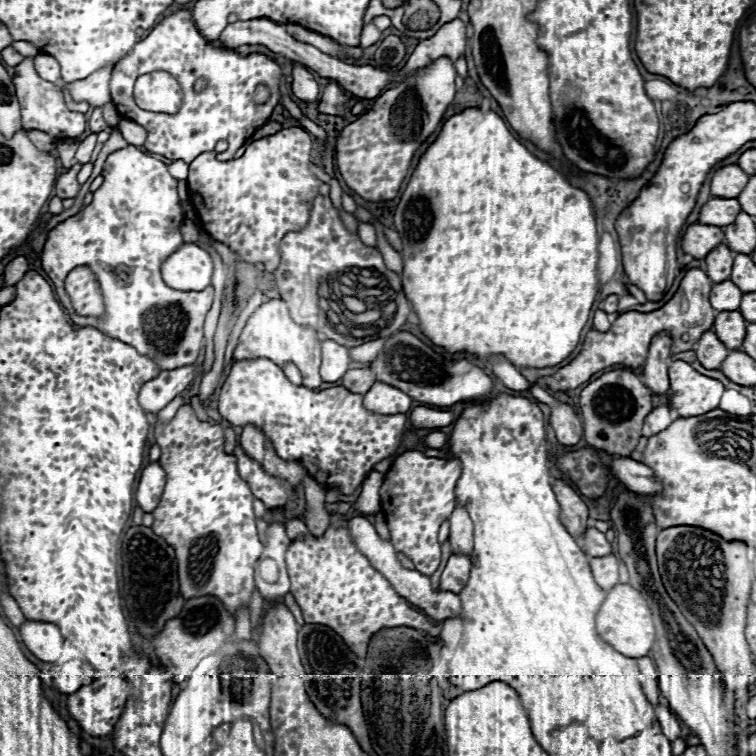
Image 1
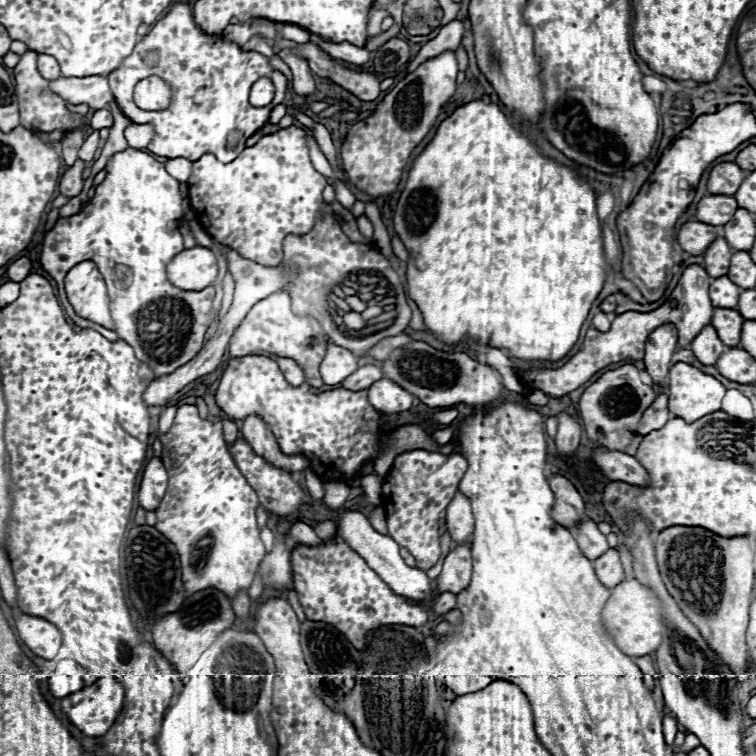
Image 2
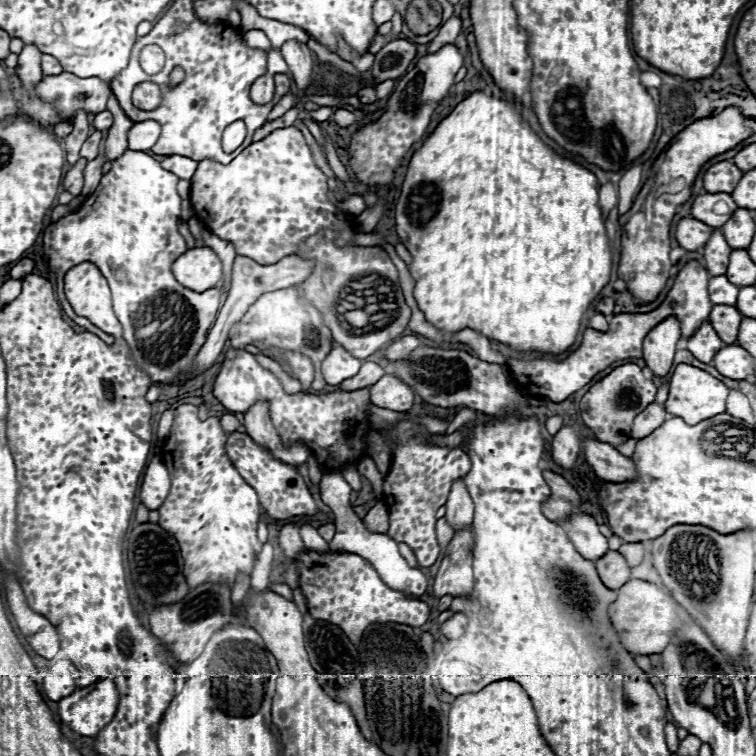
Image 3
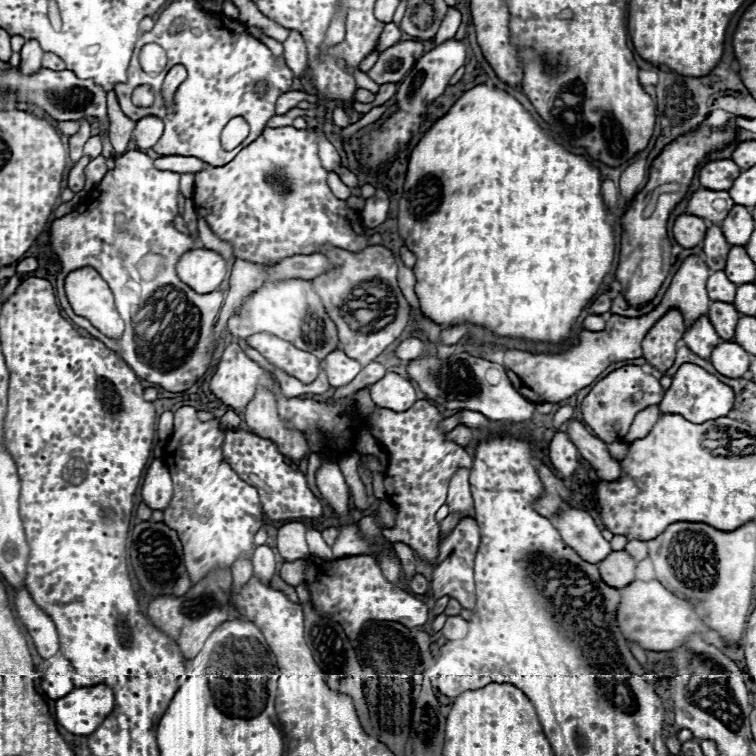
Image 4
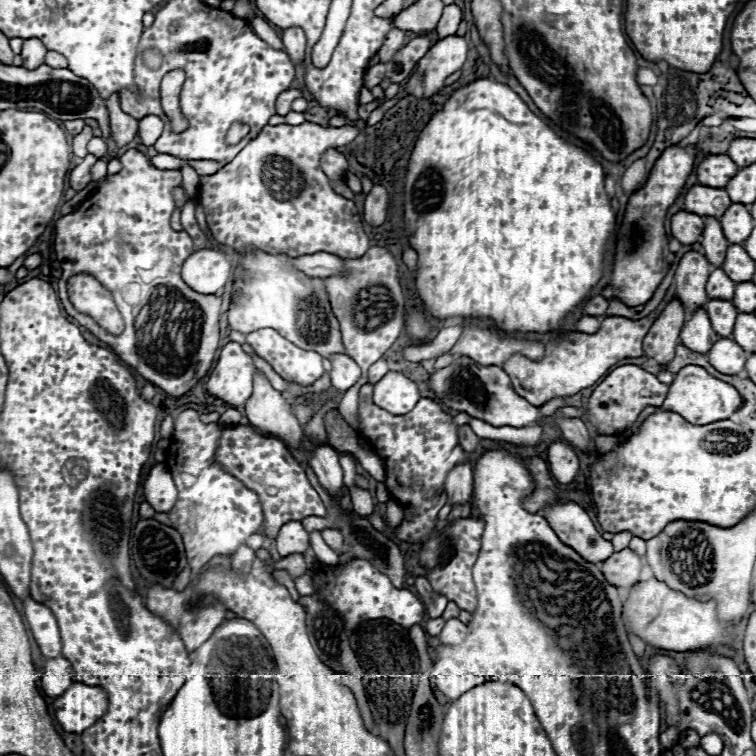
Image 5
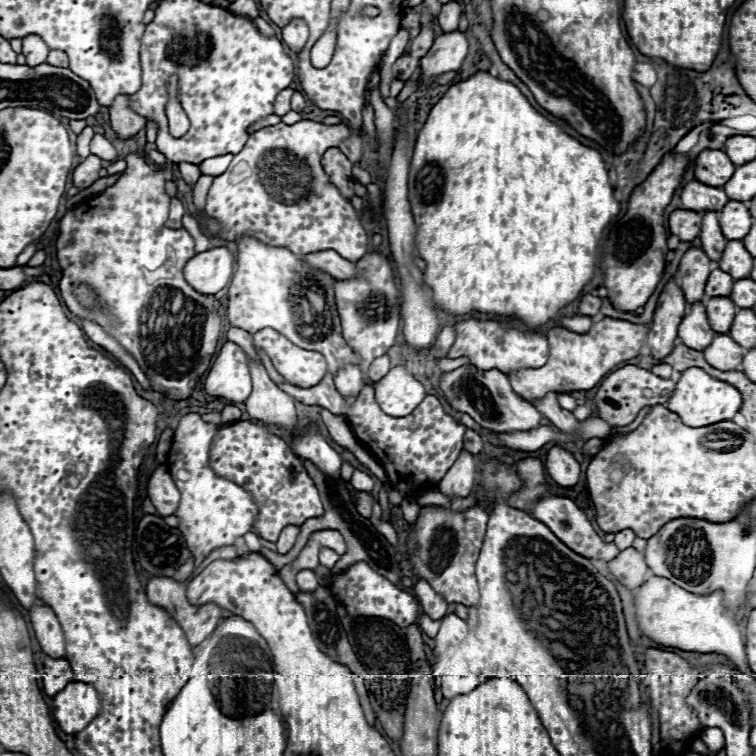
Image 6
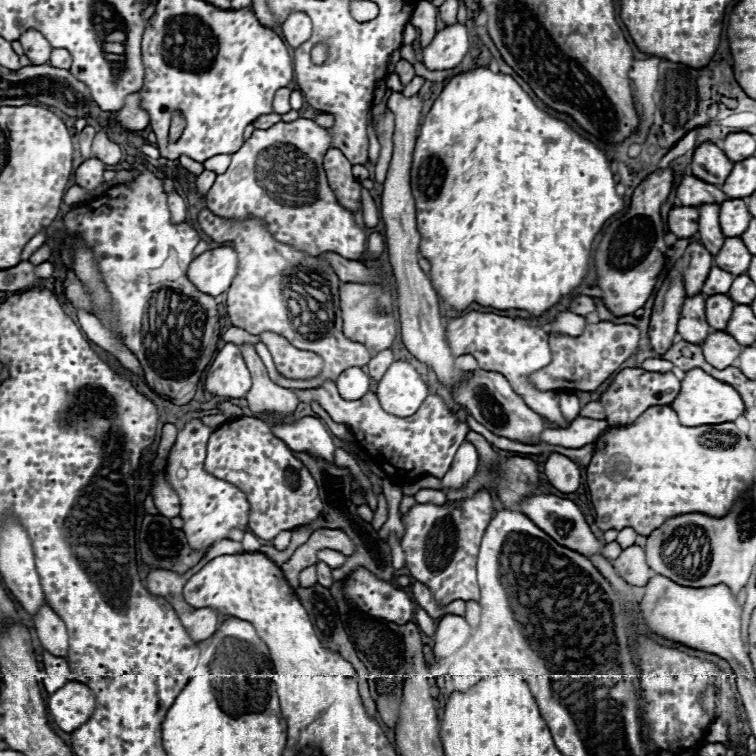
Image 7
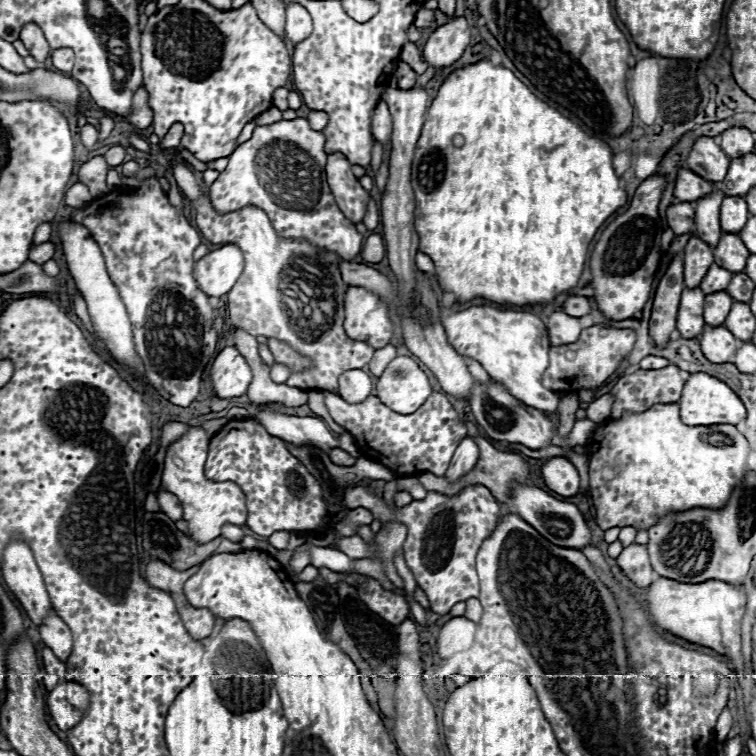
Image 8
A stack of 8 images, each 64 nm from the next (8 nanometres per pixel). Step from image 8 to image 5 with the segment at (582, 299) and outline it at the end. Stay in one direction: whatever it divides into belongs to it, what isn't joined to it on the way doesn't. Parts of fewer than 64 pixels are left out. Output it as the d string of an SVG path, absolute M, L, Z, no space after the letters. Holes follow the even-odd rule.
M594 296L584 304L584 312L588 316L604 316L606 308L608 308L608 300L604 296Z

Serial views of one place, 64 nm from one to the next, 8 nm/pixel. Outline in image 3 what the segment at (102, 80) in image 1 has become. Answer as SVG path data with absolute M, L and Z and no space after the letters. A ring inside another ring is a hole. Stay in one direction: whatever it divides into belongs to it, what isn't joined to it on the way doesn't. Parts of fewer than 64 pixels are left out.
M62 72L60 76L44 76L40 84L34 86L34 92L40 100L52 104L64 120L72 120L80 110L86 110L88 114L104 112L110 96L106 82L98 78L80 80L70 72Z

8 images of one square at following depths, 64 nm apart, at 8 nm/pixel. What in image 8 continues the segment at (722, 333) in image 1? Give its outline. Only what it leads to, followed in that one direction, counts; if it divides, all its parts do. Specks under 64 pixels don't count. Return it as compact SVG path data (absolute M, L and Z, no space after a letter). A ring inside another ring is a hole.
M712 292L706 294L704 300L704 322L710 326L722 326L730 308L732 308L732 298L726 292Z

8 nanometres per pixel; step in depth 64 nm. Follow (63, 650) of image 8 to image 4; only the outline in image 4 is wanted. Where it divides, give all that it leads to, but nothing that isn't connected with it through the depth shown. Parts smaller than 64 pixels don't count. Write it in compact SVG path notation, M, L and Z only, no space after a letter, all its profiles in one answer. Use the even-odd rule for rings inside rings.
M24 588L16 592L16 610L22 624L30 632L40 656L52 658L58 652L58 632L52 618L34 604L34 600Z

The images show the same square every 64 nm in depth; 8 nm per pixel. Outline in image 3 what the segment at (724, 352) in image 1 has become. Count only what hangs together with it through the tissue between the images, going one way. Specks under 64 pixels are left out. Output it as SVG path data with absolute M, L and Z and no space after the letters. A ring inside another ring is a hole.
M704 320L704 324L700 324L700 328L688 338L688 350L702 362L710 364L712 356L724 348L726 344L718 338L718 334L714 332L712 324L708 320Z

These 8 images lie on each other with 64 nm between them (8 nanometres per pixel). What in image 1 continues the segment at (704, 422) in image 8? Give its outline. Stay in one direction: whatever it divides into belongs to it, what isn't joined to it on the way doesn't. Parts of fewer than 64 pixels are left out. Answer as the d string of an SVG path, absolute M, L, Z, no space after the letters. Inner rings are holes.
M682 360L674 362L668 374L670 374L668 400L670 406L678 412L678 416L682 418L702 416L718 408L720 398L726 390L718 380L696 372L690 364Z

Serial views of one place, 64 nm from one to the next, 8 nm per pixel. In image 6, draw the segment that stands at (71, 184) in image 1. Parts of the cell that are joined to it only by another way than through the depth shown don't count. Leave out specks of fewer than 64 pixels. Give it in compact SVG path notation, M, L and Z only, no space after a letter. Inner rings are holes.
M88 156L80 166L74 168L74 174L72 174L72 182L76 188L84 190L88 186L92 186L98 178L100 178L100 168L102 168L102 160L98 156Z

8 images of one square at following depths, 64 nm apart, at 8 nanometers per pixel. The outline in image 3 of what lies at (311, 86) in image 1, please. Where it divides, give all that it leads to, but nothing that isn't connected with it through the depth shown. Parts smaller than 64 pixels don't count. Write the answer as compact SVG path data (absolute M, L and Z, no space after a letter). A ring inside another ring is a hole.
M252 29L245 34L246 43L253 48L260 48L264 51L269 51L271 45L264 32L258 29ZM288 40L282 44L282 56L298 84L298 88L306 88L308 86L308 80L310 80L310 74L312 74L312 50L302 44L302 42L296 42L296 40Z

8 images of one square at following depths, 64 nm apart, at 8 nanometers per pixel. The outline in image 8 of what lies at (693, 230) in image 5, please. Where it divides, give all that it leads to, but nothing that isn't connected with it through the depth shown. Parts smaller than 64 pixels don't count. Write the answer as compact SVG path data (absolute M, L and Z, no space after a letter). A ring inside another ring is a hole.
M690 202L670 204L666 210L666 222L674 234L688 234L694 226L694 206Z

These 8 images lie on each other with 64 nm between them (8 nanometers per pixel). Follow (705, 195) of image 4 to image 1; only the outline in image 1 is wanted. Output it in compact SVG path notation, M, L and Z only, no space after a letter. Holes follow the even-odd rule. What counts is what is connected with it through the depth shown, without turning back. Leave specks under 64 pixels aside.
M712 198L708 200L700 210L700 224L708 226L728 226L736 220L736 214L740 212L738 200L728 198Z

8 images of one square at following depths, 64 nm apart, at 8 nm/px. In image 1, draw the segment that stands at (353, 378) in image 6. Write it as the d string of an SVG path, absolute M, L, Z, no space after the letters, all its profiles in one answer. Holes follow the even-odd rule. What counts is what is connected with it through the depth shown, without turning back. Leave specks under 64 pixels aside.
M332 340L322 342L322 366L320 374L324 382L338 382L350 370L352 358L346 346L340 346Z

